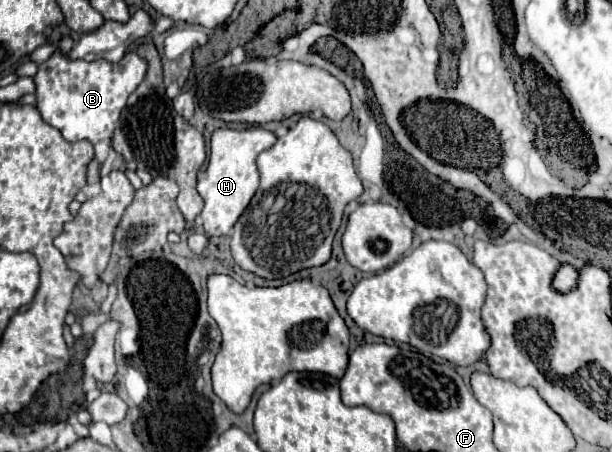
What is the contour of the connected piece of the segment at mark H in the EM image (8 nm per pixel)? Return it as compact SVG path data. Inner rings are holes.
M251 127L243 131L217 129L213 133L207 175L197 183L197 191L205 201L205 207L201 211L201 223L209 237L231 233L239 215L247 209L251 197L255 195L259 187L259 171L257 171L255 159L261 151L269 149L275 141L277 137L263 127Z

